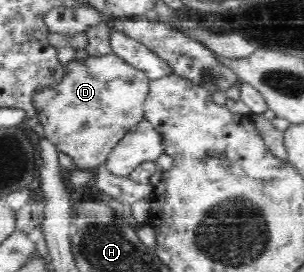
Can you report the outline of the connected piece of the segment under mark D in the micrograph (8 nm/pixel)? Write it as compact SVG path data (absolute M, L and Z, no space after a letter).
M114 51L101 57L88 57L77 62L72 60L67 64L64 80L50 92L40 93L35 98L35 105L40 112L40 125L43 126L44 136L48 138L58 150L72 158L74 164L85 170L91 170L104 163L112 149L122 140L122 137L138 122L143 120L143 102L149 90L151 80L147 74L128 64Z

